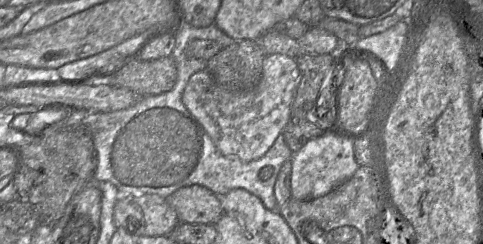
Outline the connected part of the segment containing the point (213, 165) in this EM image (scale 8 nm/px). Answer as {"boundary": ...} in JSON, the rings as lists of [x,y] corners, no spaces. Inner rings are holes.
{"boundary":[[[179,16],[174,31],[176,42],[171,58],[177,79],[169,91],[140,97],[134,105],[119,111],[71,111],[63,121],[50,125],[40,134],[30,135],[48,137],[66,127],[83,126],[92,137],[96,153],[93,180],[113,185],[120,197],[157,195],[166,199],[180,188],[192,185],[204,187],[221,197],[241,188],[257,196],[268,210],[279,212],[274,186],[282,165],[293,154],[282,133],[261,158],[245,162],[236,156],[223,155],[182,103],[182,93],[189,78],[206,69],[212,57],[236,41],[215,24],[195,28],[182,22]]]}

